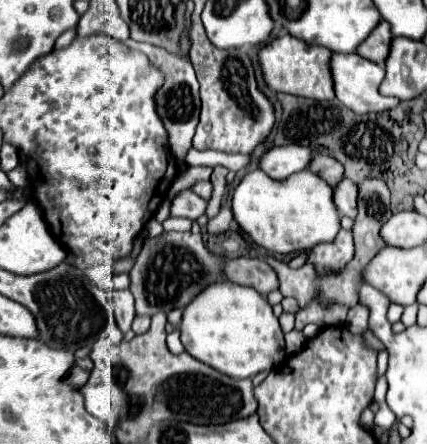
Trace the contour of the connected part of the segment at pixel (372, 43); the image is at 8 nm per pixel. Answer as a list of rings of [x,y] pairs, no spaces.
[[[382,20],[382,22],[378,22],[378,28],[374,28],[374,32],[358,46],[356,54],[360,54],[362,58],[366,58],[370,62],[382,64],[390,50],[390,38],[392,38],[390,24],[386,24]]]

